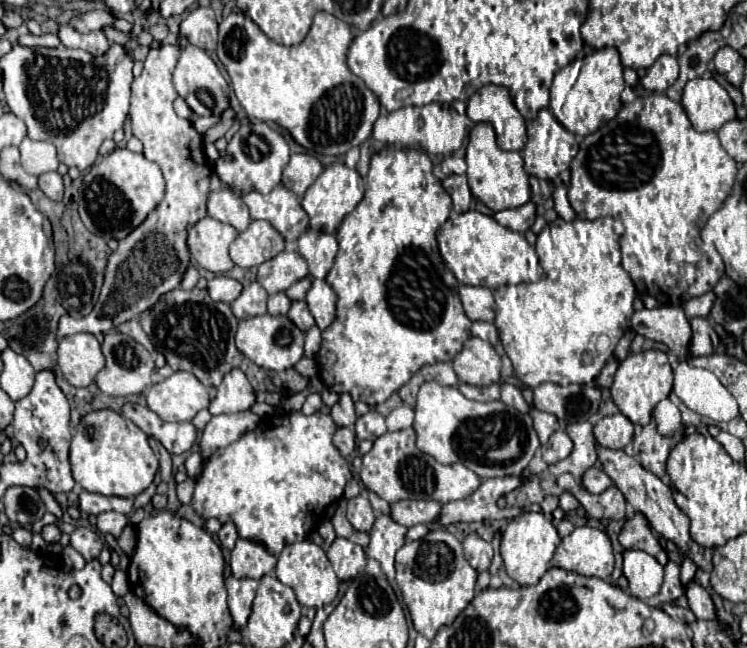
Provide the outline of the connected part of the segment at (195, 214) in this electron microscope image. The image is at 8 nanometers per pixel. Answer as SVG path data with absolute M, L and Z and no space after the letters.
M161 44L159 48L151 48L147 54L145 68L143 68L141 76L135 78L133 86L131 86L133 94L131 94L129 118L131 118L133 136L143 142L145 158L153 160L161 166L163 176L167 180L165 196L163 196L161 204L145 218L143 224L139 224L127 238L119 240L119 248L109 256L107 270L105 270L105 288L103 288L105 296L101 296L99 302L95 304L93 312L81 320L73 320L71 316L63 316L59 322L59 332L57 332L59 338L69 336L69 334L77 334L77 332L89 332L89 334L99 334L105 330L109 332L113 326L117 328L123 322L139 318L139 314L143 314L153 304L157 304L163 294L175 290L181 284L183 274L189 268L187 236L189 236L189 228L207 216L205 202L207 202L209 180L211 180L213 170L211 170L211 164L203 152L203 136L193 128L193 124L187 118L179 118L173 110L173 102L179 96L177 90L173 88L173 70L177 66L177 60L179 60L179 48L177 46Z

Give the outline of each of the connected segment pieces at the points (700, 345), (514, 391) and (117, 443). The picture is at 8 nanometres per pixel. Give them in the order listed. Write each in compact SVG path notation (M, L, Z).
M691 318L689 320L693 336L689 342L689 356L707 356L719 348L719 336L715 334L711 322L707 318Z
M503 384L501 386L501 400L509 406L515 406L519 412L529 412L529 406L527 406L521 390L513 384Z
M111 408L93 410L81 418L71 440L69 460L73 478L83 486L83 490L125 498L135 498L141 494L153 482L159 468L147 434Z

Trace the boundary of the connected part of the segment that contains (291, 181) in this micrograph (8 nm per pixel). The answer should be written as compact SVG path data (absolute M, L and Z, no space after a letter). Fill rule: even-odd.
M293 154L287 168L283 170L283 186L287 186L301 198L321 172L323 164L317 158L309 154Z

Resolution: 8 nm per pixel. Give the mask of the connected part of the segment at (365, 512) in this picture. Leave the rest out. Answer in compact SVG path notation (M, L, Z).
M361 492L357 498L351 498L347 504L347 520L359 532L369 532L375 522L375 512L371 508L367 492Z

